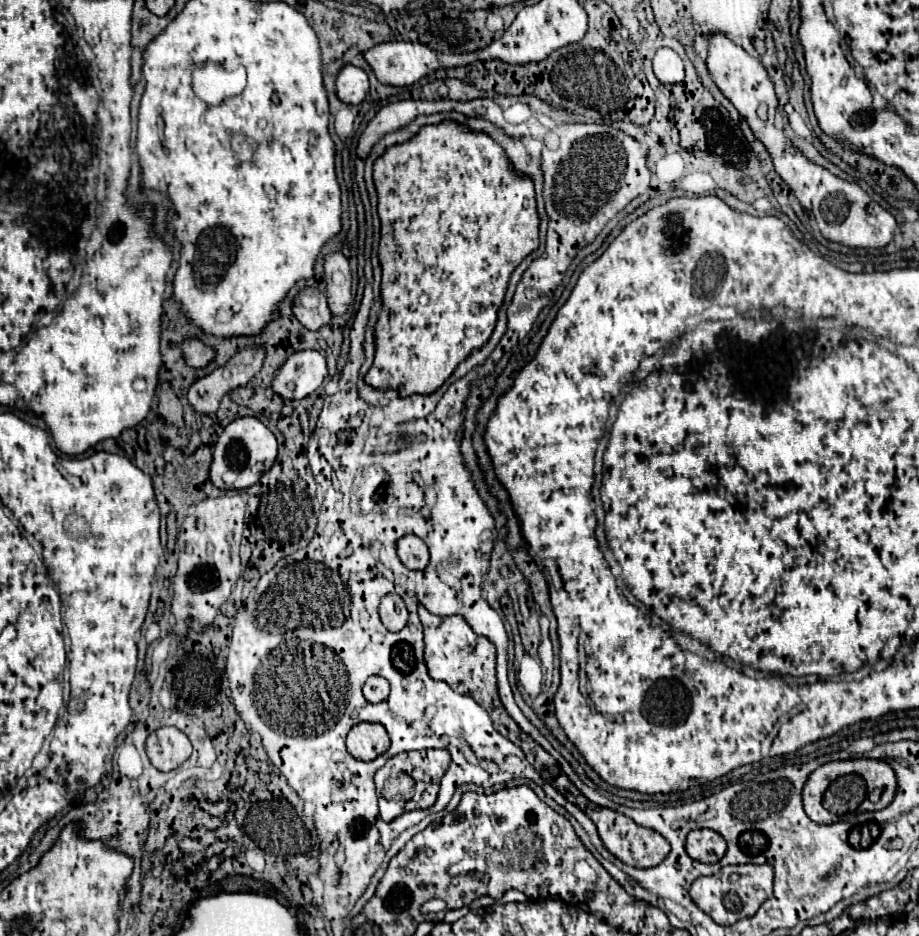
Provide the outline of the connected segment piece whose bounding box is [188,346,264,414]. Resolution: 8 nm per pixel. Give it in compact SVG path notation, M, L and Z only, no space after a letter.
M246 348L232 356L222 368L198 378L188 388L188 402L200 414L214 414L222 396L238 386L246 386L262 368L264 348Z

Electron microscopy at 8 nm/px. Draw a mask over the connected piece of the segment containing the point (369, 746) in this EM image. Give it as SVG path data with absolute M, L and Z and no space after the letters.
M360 722L356 724L346 738L348 752L358 760L374 760L384 754L390 746L390 736L382 724Z

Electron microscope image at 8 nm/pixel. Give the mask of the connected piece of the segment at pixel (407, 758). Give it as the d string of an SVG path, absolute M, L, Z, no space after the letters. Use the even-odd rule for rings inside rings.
M448 750L404 752L404 754L390 758L386 762L384 770L406 772L416 782L416 786L414 786L414 796L406 802L386 800L386 806L380 806L382 820L392 822L394 818L398 818L398 814L418 810L418 808L430 808L436 802L440 778L444 776L448 764L450 764L450 752ZM394 762L398 762L398 766Z

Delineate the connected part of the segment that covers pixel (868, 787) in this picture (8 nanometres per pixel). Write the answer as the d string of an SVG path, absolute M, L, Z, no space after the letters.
M854 758L854 760L826 762L824 766L816 768L804 786L802 798L806 812L814 822L832 824L832 822L848 822L860 812L886 808L894 800L896 790L898 790L898 780L894 768L888 762Z

